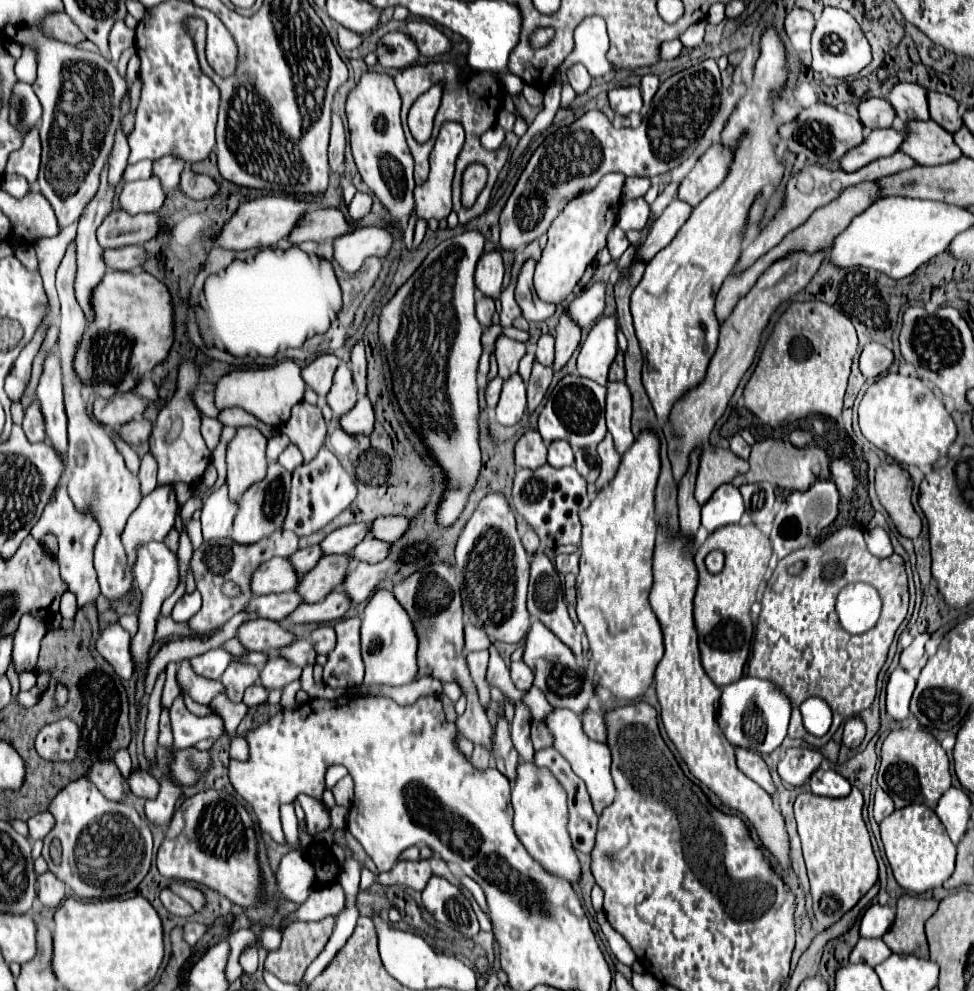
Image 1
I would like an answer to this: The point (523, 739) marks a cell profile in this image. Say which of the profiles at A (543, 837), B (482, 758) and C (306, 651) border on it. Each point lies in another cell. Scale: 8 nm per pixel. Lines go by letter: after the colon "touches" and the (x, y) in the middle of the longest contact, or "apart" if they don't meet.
A: touches (526, 760)
B: apart
C: apart

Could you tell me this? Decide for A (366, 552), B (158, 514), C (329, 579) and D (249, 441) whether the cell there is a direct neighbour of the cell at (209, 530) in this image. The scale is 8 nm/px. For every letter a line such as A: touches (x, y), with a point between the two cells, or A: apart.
A: apart
B: apart
C: apart
D: touches (228, 494)

